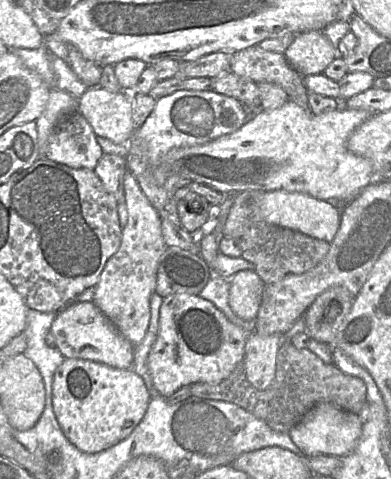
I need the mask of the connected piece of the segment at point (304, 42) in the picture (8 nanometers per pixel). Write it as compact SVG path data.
M323 31L298 34L284 55L289 64L304 77L324 73L339 56Z

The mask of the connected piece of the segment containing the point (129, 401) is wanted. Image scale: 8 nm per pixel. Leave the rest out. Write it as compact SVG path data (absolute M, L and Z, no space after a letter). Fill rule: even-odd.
M65 359L54 374L52 404L56 420L69 442L86 454L103 452L126 440L143 420L150 401L144 380L131 369Z

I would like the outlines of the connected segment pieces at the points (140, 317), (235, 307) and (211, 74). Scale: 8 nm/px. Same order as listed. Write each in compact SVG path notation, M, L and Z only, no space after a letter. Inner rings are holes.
M126 171L124 175L123 187L128 222L122 229L119 249L106 263L94 287L92 303L136 348L148 331L151 318L150 299L155 293L158 266L167 246L162 235L162 219L130 171Z
M243 270L229 280L229 306L233 313L246 322L253 322L262 300L265 284L251 270Z
M214 52L193 61L179 62L179 70L173 78L214 78L221 73L230 71L232 57L233 53Z

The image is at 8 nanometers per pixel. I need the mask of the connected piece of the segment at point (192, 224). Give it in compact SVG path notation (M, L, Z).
M188 187L179 189L174 197L181 226L187 232L197 234L209 217L211 205Z

